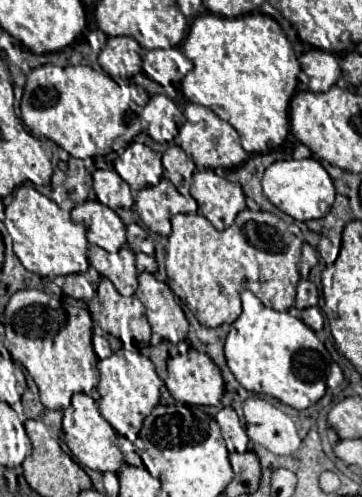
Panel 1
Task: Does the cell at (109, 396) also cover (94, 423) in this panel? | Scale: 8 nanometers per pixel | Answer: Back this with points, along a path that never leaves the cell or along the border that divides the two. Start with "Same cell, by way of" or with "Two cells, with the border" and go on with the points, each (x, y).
Two cells, with the border (96, 398), (100, 414), (102, 414), (102, 416), (110, 423), (110, 426), (114, 428), (118, 436)

